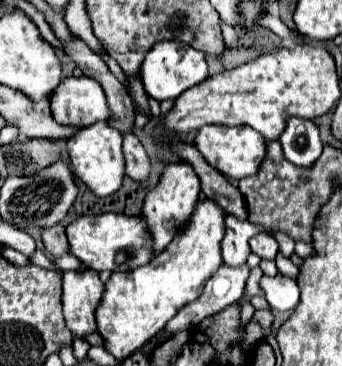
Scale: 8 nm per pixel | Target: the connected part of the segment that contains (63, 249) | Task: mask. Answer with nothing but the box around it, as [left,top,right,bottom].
[42,226,70,258]

